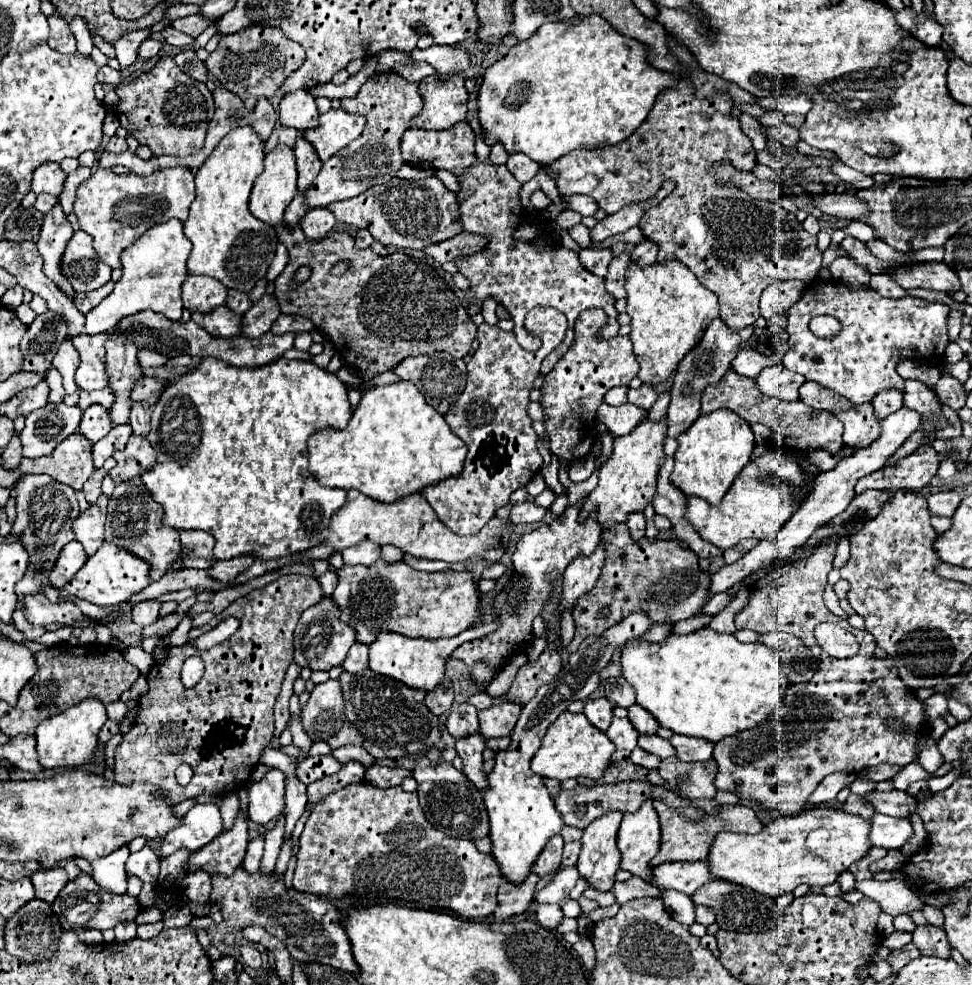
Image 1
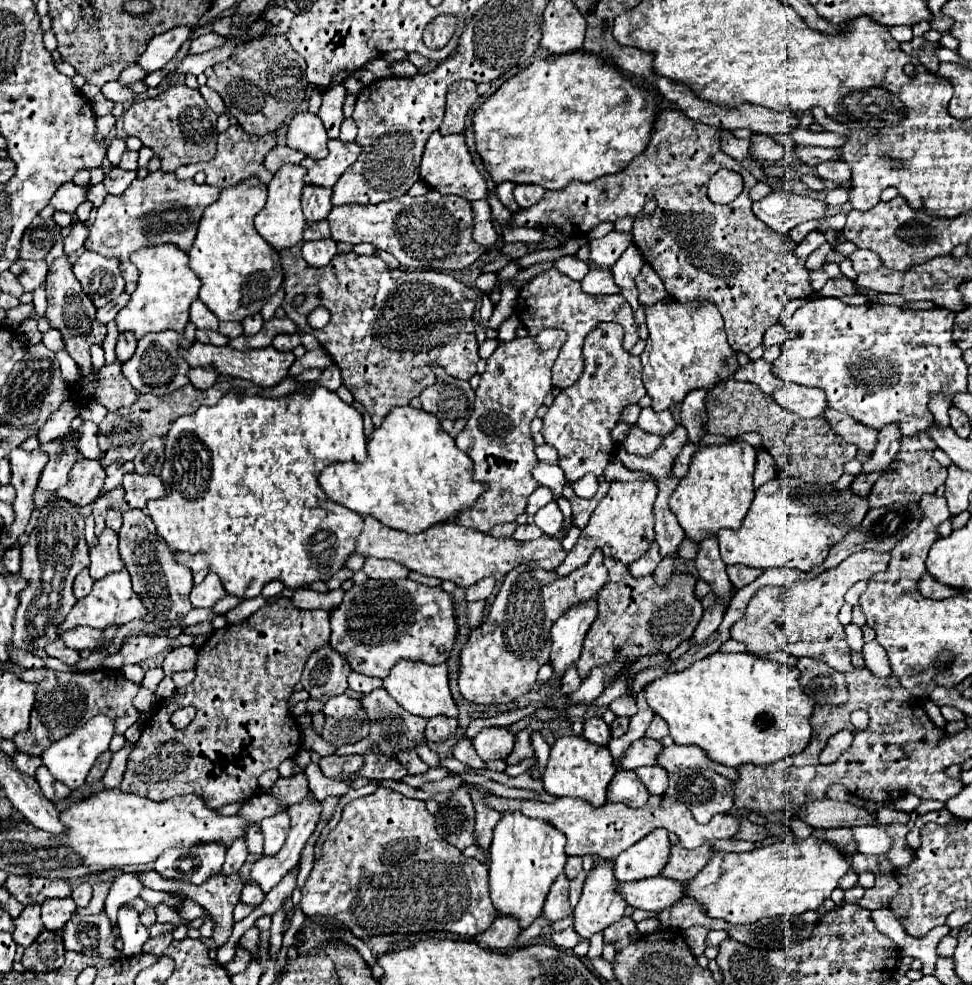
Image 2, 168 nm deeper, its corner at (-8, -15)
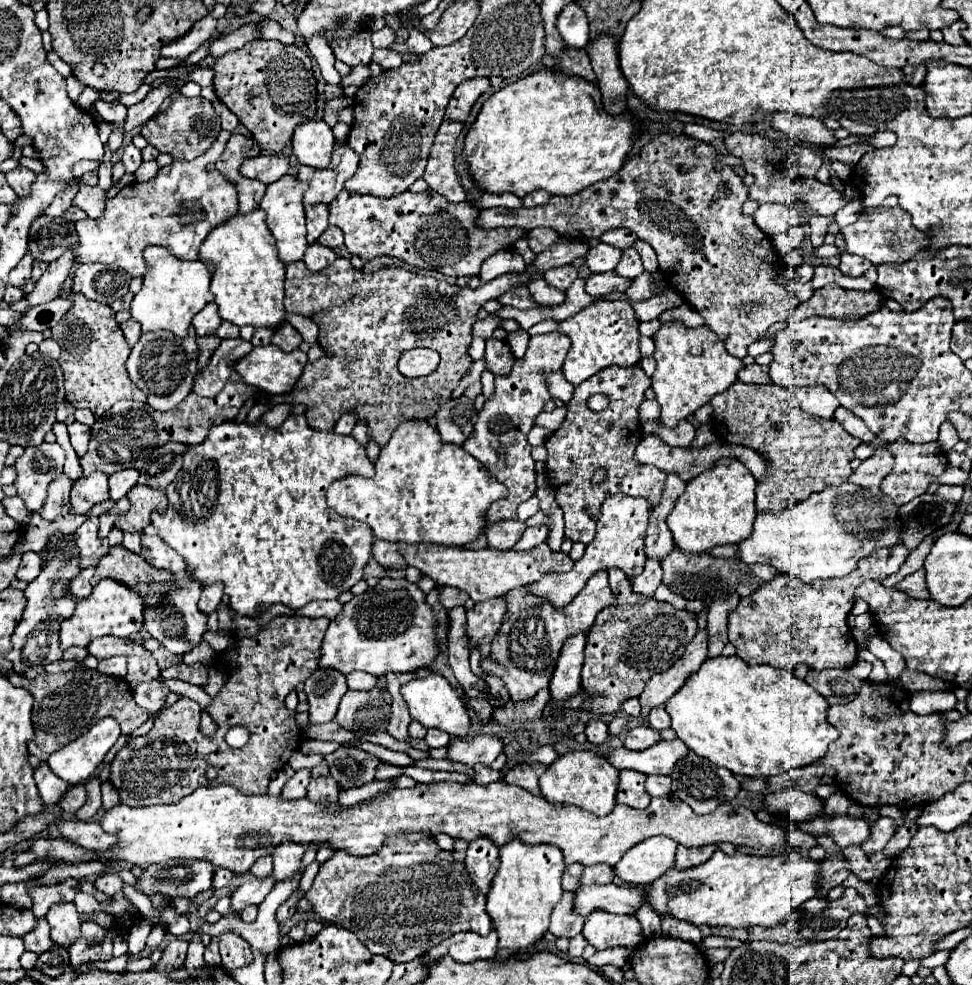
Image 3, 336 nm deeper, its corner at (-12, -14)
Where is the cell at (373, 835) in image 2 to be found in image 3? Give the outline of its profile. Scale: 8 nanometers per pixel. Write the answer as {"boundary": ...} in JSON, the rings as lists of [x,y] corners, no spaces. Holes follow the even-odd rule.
{"boundary":[[[397,835],[387,839],[377,855],[371,857],[355,859],[353,855],[337,851],[319,867],[313,887],[305,897],[321,921],[353,931],[375,955],[385,955],[393,963],[407,963],[427,953],[435,943],[441,943],[457,931],[473,931],[479,935],[487,935],[491,931],[491,919],[485,911],[485,897],[479,895],[477,887],[471,881],[467,883],[467,879],[471,877],[467,875],[465,865],[457,863],[455,873],[455,861],[451,853],[441,851],[435,839],[425,835]]]}

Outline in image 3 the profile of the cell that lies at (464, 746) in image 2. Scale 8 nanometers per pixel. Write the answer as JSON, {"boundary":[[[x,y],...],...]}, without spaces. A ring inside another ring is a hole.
{"boundary":[[[483,765],[475,767],[475,777],[473,777],[473,781],[475,781],[477,785],[489,785],[489,783],[493,783],[493,781],[497,781],[497,779],[501,779],[499,771],[493,771],[493,769],[483,767]]]}

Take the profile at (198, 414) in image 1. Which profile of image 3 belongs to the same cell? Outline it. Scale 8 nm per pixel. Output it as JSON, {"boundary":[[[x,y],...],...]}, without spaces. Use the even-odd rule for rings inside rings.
{"boundary":[[[289,415],[285,419],[285,423],[281,425],[281,429],[269,429],[261,421],[257,425],[227,421],[227,423],[221,423],[217,427],[211,427],[209,437],[201,445],[189,447],[189,451],[183,453],[183,469],[177,473],[175,481],[165,489],[165,495],[167,495],[167,501],[169,501],[167,511],[163,515],[153,515],[151,523],[157,529],[159,537],[169,547],[173,547],[179,555],[183,555],[191,581],[199,583],[201,587],[217,583],[217,581],[221,581],[225,585],[225,595],[231,597],[231,609],[237,615],[259,617],[273,603],[283,603],[291,609],[299,609],[299,607],[303,607],[303,605],[307,605],[309,601],[315,601],[315,599],[337,599],[341,593],[351,591],[351,587],[355,583],[365,579],[363,569],[365,569],[367,561],[371,559],[371,545],[375,541],[375,535],[373,535],[371,527],[367,527],[367,523],[359,523],[355,519],[343,519],[341,515],[335,515],[325,503],[325,491],[327,491],[329,483],[333,483],[335,479],[343,479],[347,475],[375,477],[375,467],[367,459],[365,449],[351,435],[343,437],[343,435],[335,435],[333,431],[309,429],[303,415]]]}

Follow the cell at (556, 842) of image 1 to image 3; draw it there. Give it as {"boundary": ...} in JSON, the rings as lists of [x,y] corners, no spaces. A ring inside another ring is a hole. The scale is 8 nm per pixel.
{"boundary":[[[565,893],[563,899],[559,901],[559,905],[555,907],[555,913],[551,913],[549,931],[555,937],[573,939],[583,929],[583,921],[585,919],[579,919],[579,915],[571,915],[571,899],[573,899],[573,893]]]}

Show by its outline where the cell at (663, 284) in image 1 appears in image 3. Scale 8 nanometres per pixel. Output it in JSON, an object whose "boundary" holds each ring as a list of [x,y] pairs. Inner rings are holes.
{"boundary":[[[679,321],[665,323],[653,339],[657,369],[651,377],[651,387],[655,391],[655,399],[661,403],[661,423],[669,429],[675,429],[679,421],[709,403],[713,395],[727,391],[737,381],[737,373],[743,369],[743,363],[733,357],[723,347],[723,341],[705,325],[687,329]]]}

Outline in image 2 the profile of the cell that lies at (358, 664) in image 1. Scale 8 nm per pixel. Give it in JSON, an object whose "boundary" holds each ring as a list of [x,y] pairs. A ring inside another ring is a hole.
{"boundary":[[[351,672],[351,674],[349,674],[349,688],[355,690],[355,692],[361,692],[361,694],[367,694],[367,692],[379,688],[381,684],[383,684],[383,680],[365,676],[365,674],[361,674],[361,672]]]}

